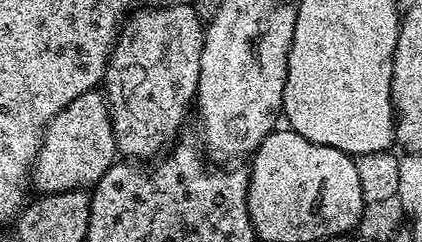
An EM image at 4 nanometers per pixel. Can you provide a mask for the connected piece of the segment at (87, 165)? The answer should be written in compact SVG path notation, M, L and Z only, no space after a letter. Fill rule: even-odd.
M95 90L80 94L56 118L52 118L42 133L42 145L38 151L37 161L32 169L32 184L42 194L51 192L76 192L79 190L93 189L100 178L119 159L118 143L112 130L112 118L110 117L110 105L106 103L105 95Z

